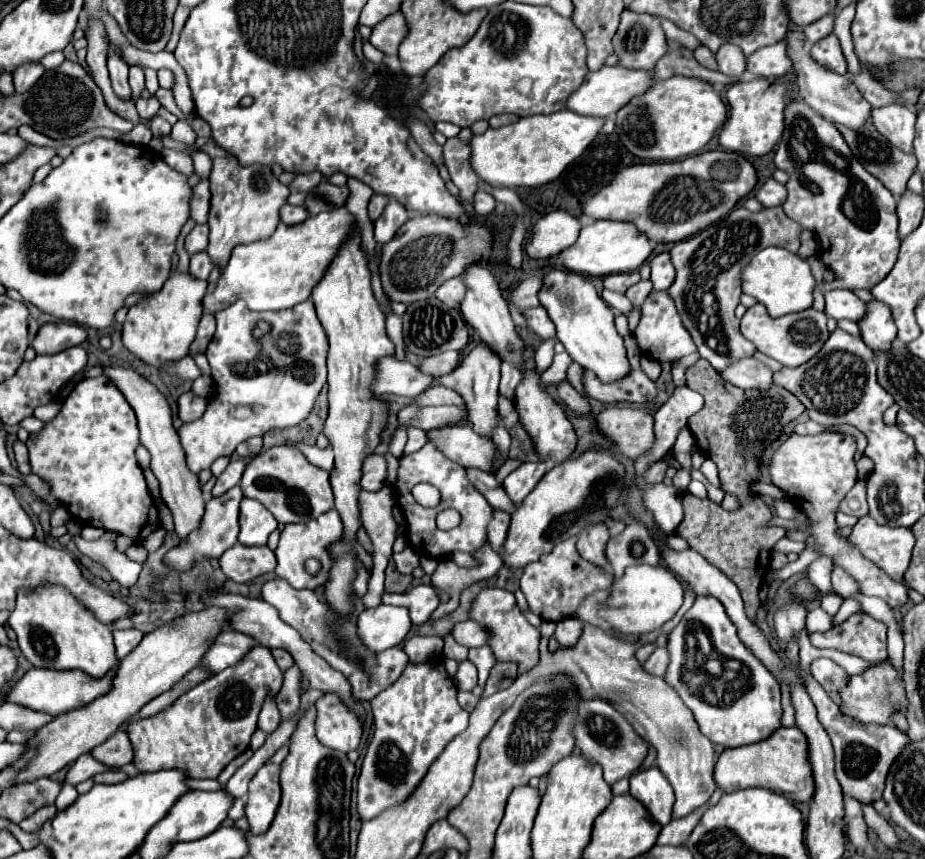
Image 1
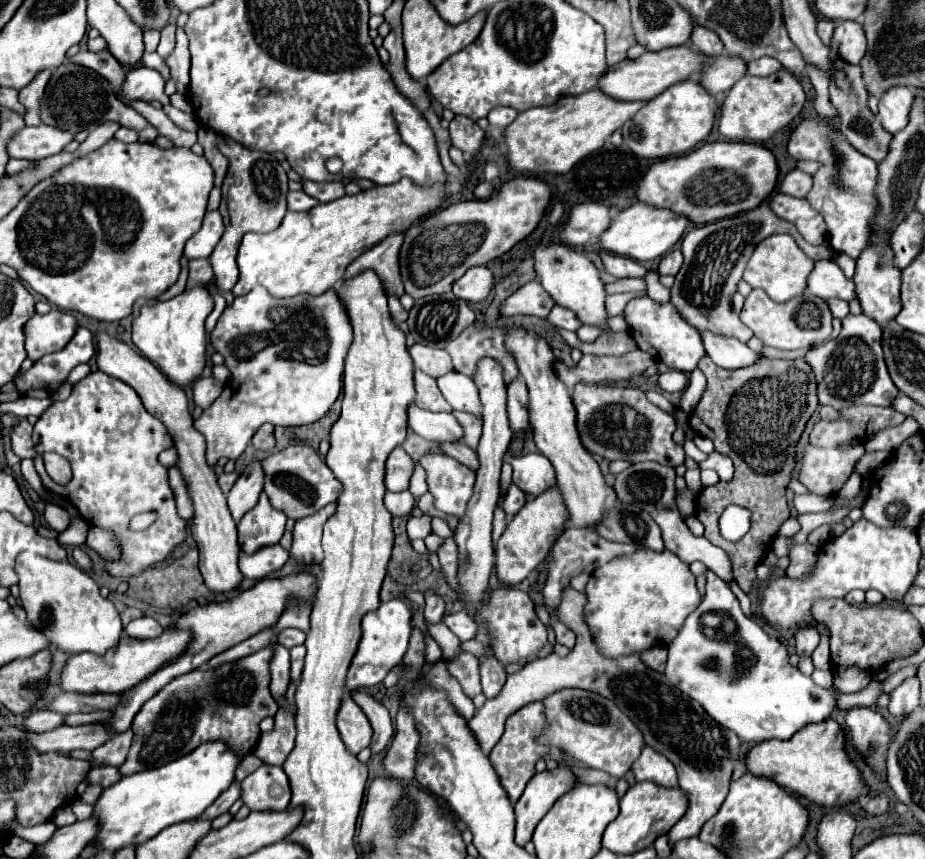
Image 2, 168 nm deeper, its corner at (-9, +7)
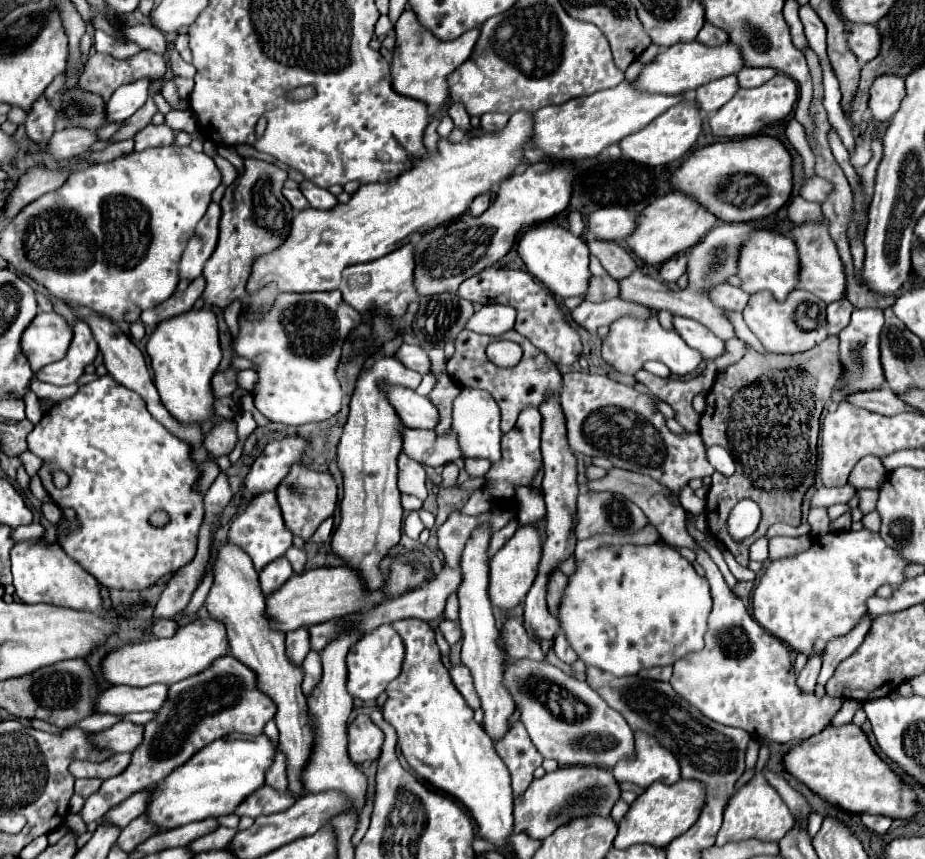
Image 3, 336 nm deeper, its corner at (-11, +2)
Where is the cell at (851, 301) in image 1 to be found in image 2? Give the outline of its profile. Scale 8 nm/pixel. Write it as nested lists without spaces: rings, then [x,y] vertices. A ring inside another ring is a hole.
[[[830,258],[814,262],[814,270],[808,276],[808,292],[812,296],[820,296],[822,300],[856,298],[854,282],[850,278],[846,278],[844,272],[838,268],[838,264]]]

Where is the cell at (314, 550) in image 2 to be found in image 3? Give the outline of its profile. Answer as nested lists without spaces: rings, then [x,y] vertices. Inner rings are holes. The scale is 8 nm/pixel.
[[[328,517],[328,519],[316,529],[316,533],[310,537],[310,541],[312,541],[312,543],[326,543],[326,541],[330,541],[332,529],[334,529],[334,517]]]

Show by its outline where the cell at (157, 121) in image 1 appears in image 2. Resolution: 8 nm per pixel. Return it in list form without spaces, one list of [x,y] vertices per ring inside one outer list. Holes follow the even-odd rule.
[[[138,68],[138,70],[130,70],[126,74],[126,80],[122,84],[122,90],[116,92],[118,100],[128,104],[132,100],[144,100],[144,102],[150,102],[150,100],[158,100],[163,105],[170,104],[170,100],[166,94],[164,94],[164,78],[158,70],[152,70],[152,68]]]

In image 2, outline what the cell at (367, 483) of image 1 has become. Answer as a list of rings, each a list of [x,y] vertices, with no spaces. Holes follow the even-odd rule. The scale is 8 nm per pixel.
[[[394,448],[386,462],[386,488],[390,492],[408,490],[412,472],[414,472],[412,458],[402,448]]]

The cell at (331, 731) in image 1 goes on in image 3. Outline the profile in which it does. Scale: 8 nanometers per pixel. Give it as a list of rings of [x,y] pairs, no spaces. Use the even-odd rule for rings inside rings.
[[[356,715],[356,719],[348,725],[348,753],[356,765],[376,761],[382,743],[384,733],[368,715]]]

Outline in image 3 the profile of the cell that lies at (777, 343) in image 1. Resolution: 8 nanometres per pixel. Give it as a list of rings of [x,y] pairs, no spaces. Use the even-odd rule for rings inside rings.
[[[794,289],[784,303],[774,301],[770,291],[754,293],[744,309],[744,321],[768,353],[802,353],[828,337],[826,303],[802,289]]]

